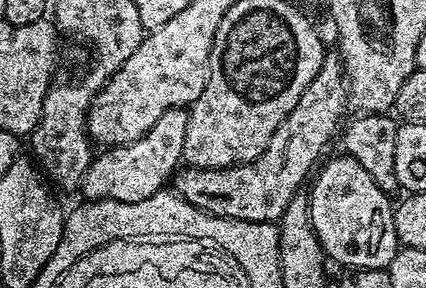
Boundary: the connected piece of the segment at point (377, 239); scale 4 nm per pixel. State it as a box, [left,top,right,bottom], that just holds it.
[308,154,402,269]

